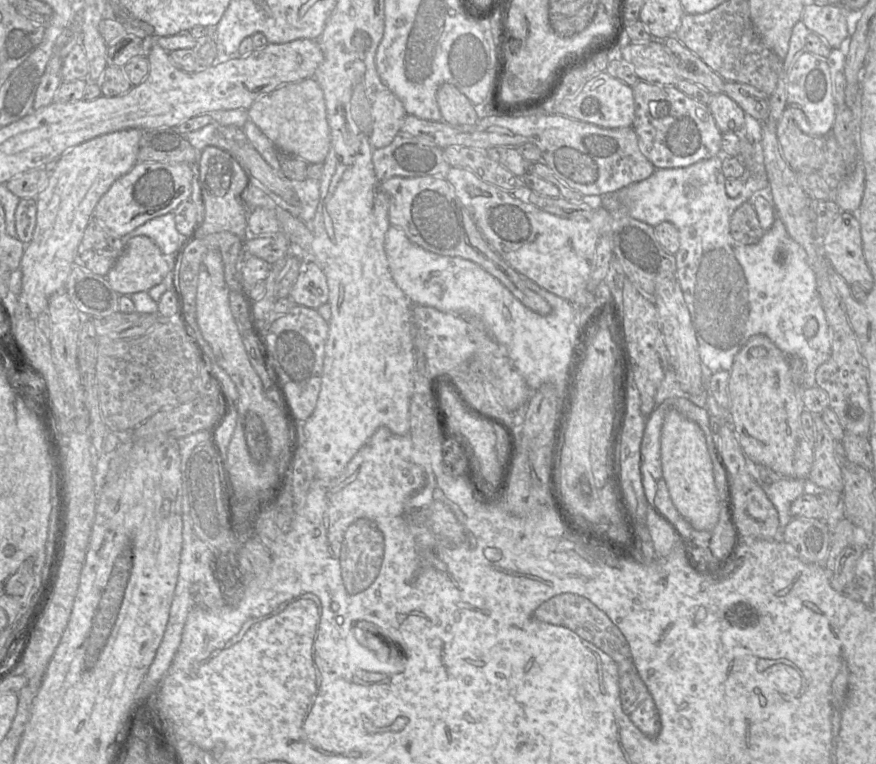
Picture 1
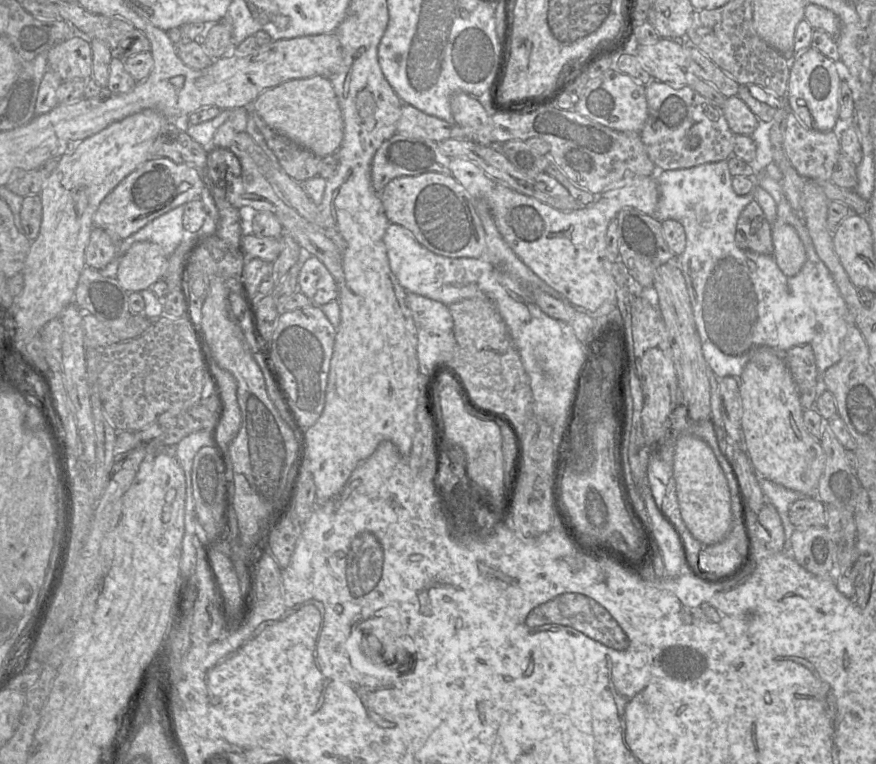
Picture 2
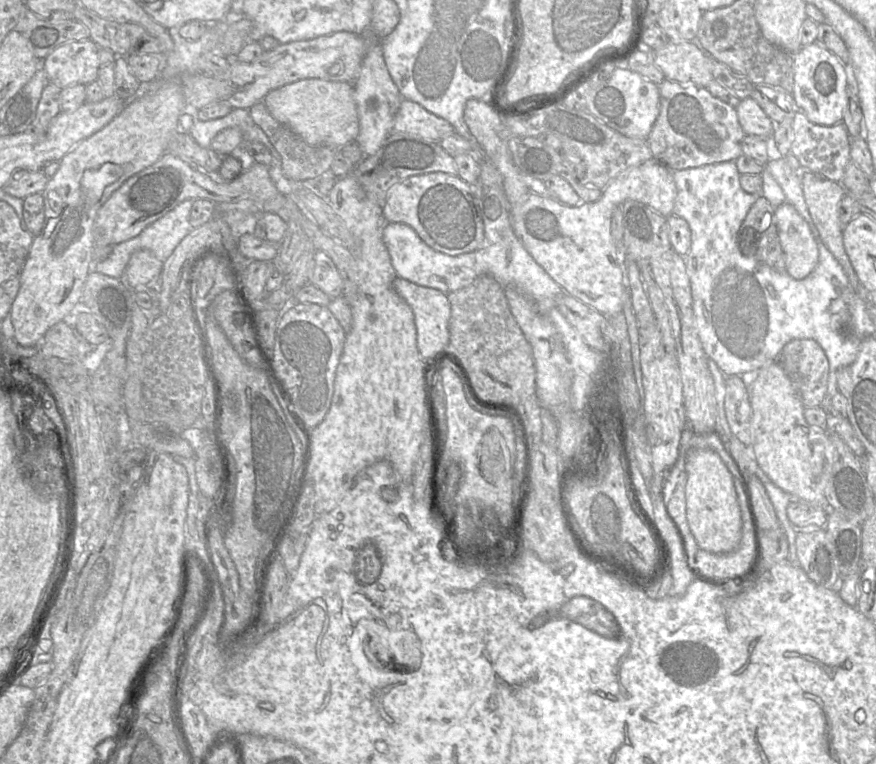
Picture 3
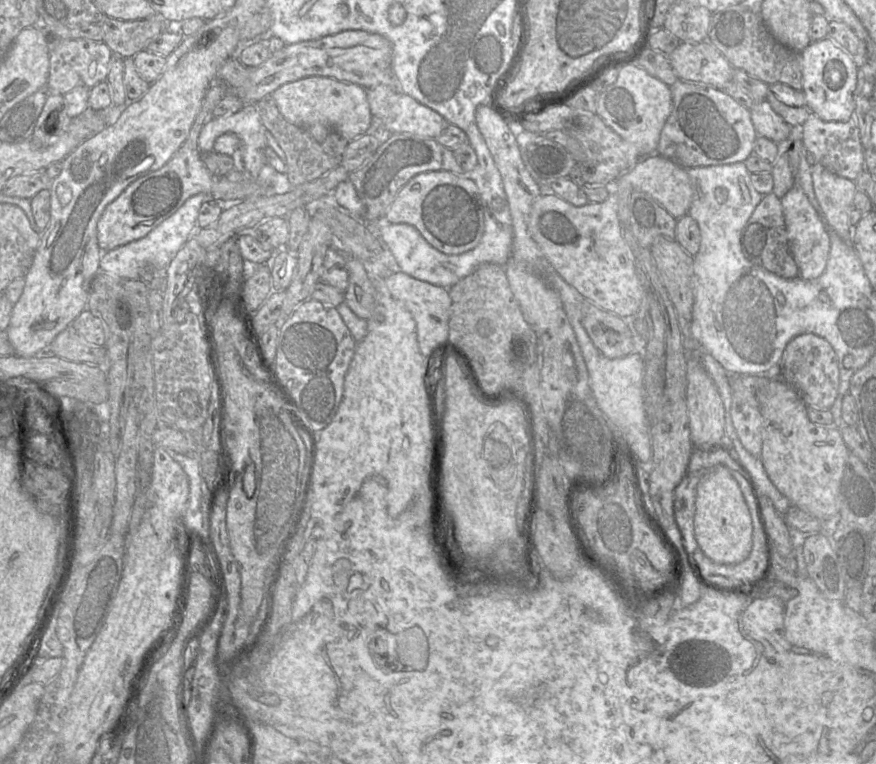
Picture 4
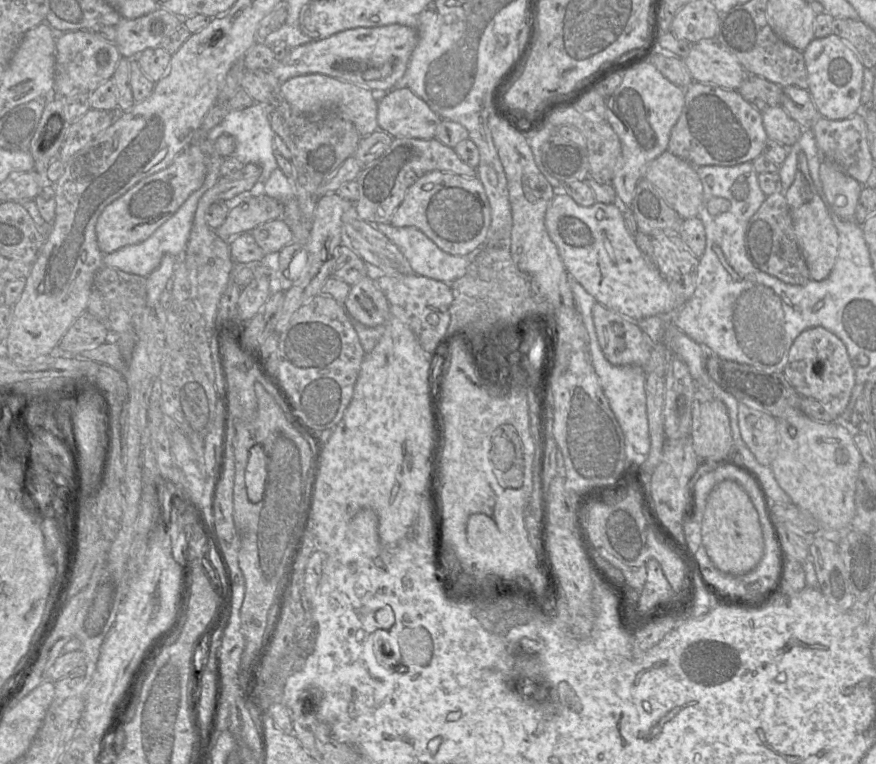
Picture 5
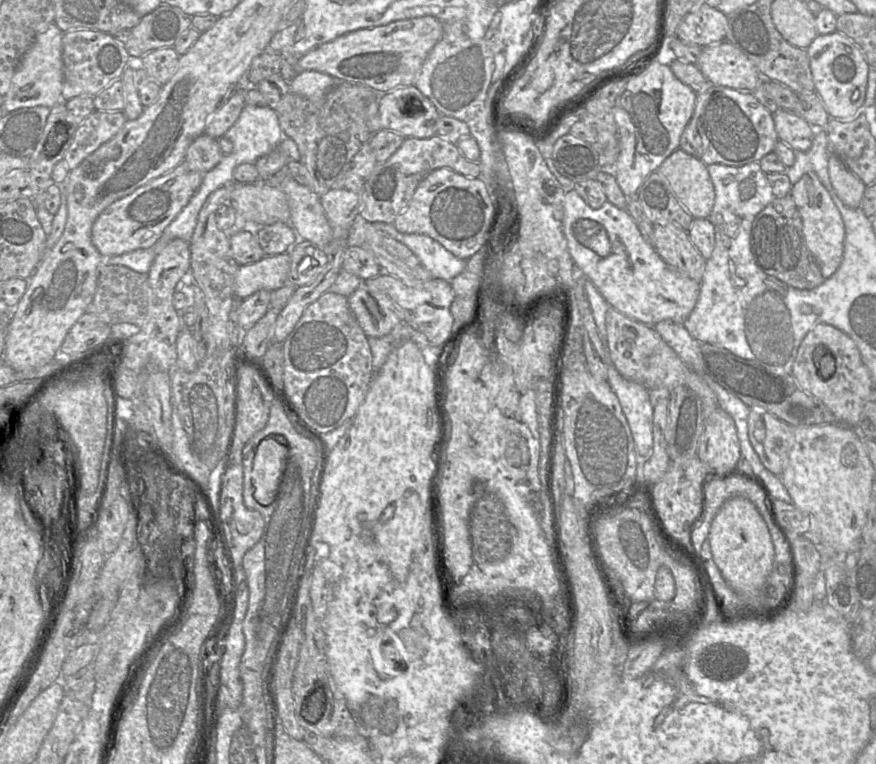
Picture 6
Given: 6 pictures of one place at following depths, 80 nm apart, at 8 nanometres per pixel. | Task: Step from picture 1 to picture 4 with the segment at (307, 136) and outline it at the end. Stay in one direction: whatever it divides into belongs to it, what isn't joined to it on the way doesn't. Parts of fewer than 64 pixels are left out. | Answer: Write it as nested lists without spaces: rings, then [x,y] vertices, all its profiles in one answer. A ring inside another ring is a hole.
[[[310,76],[280,86],[271,96],[288,122],[307,130],[317,141],[323,141],[332,130],[352,141],[367,133],[373,124],[366,90],[358,84]]]

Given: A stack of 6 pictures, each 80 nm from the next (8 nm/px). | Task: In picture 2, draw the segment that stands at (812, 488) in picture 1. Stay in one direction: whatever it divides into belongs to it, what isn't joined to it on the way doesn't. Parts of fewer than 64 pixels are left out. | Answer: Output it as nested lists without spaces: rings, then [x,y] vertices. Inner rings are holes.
[[[758,475],[759,484],[768,502],[777,510],[785,534],[784,548],[781,552],[793,557],[791,536],[795,530],[804,530],[810,526],[795,526],[789,518],[789,508],[796,501],[805,495],[800,492],[788,489],[782,485],[772,482],[762,475]]]

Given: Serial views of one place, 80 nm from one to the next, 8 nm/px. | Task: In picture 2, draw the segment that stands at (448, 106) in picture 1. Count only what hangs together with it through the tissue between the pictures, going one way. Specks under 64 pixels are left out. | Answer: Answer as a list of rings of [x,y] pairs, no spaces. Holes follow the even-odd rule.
[[[465,92],[455,93],[451,98],[451,111],[456,124],[471,129],[473,133],[473,141],[480,145],[497,145],[500,143],[492,143],[492,120],[477,97],[469,95]]]

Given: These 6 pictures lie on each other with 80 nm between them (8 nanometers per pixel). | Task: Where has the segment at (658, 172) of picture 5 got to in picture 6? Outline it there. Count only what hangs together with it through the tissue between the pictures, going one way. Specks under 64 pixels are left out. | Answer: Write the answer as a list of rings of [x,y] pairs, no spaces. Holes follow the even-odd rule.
[[[679,148],[656,171],[668,180],[674,195],[693,218],[709,217],[715,202],[715,191],[706,164]]]

